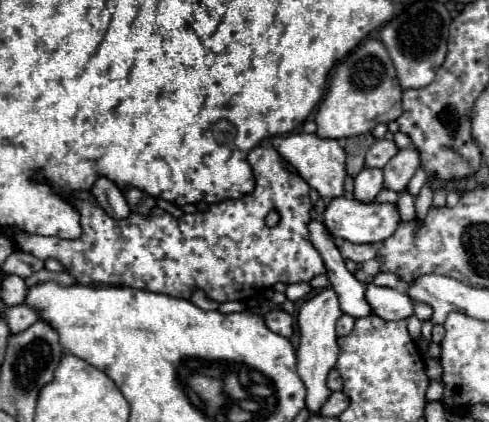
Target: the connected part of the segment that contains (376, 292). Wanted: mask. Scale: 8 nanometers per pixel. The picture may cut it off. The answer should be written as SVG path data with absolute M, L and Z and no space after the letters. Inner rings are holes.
M373 283L365 289L365 299L371 305L373 313L387 321L399 321L413 315L413 301L399 289L377 287Z

